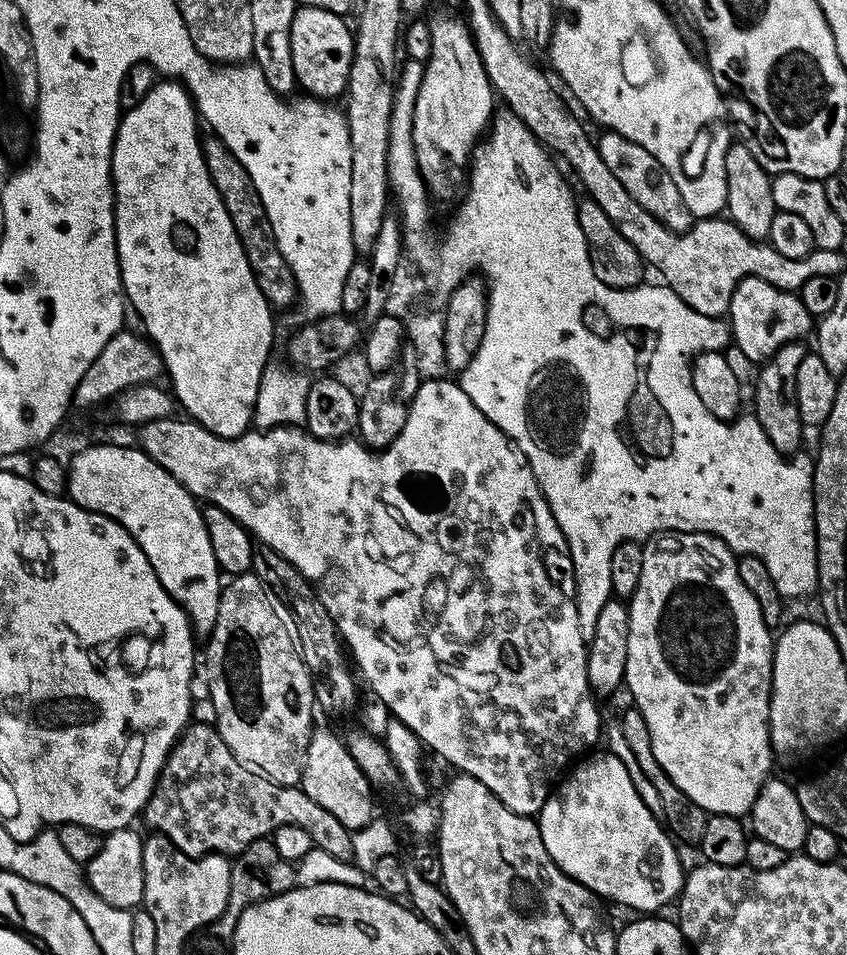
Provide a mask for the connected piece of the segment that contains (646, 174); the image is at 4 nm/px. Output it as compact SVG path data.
M611 130L601 133L601 136L598 136L598 147L602 154L602 162L606 162L610 174L614 174L614 178L618 178L622 186L626 186L626 194L630 194L630 198L634 198L634 202L638 202L642 210L654 214L654 218L658 218L658 222L662 222L670 230L687 232L694 223L694 217L682 198L679 183L668 173L662 161L654 158L650 150L646 150L638 142L628 140L622 134Z

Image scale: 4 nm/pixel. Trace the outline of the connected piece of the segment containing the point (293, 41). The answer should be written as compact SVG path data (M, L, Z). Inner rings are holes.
M297 7L290 26L290 54L294 62L296 83L312 98L345 95L351 62L355 56L354 32L347 19L330 10Z

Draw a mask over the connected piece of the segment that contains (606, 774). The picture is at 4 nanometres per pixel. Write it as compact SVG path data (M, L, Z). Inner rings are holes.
M600 751L585 755L575 765L577 768L573 767L559 781L558 787L540 808L538 823L542 842L550 858L566 875L605 901L617 900L628 908L637 908L640 911L637 913L640 914L659 913L663 904L668 904L671 900L673 903L679 897L680 889L684 886L686 868L680 865L673 837L658 819L657 813L649 810L646 802L642 802L638 790L634 790L630 770L626 770L624 763L613 752Z

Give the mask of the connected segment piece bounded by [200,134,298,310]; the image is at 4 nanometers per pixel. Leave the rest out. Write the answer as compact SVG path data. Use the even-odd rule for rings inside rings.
M208 134L200 141L200 149L206 162L206 170L226 206L226 214L230 214L230 222L234 222L234 230L242 242L242 250L246 254L246 262L250 262L250 270L258 282L258 290L268 300L273 309L284 308L297 299L296 279L282 258L282 250L278 250L278 242L274 238L274 230L270 226L270 218L266 218L266 206L262 206L262 198L258 198L258 190L254 190L254 182L250 182L250 174L246 174L246 166L230 154L228 147L214 134Z

